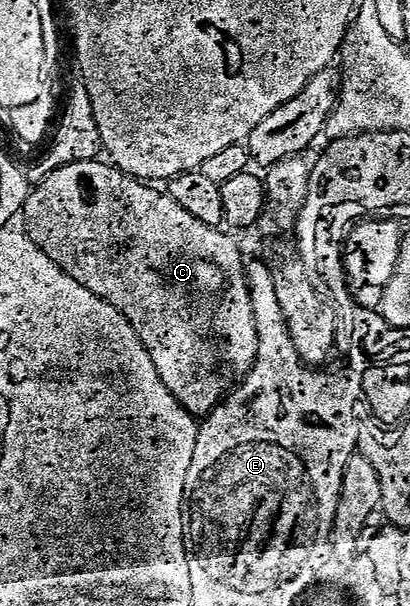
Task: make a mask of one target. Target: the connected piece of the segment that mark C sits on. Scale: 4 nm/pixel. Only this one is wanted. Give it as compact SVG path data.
M102 159L76 160L74 164L67 164L64 168L57 169L49 174L44 180L34 185L33 191L28 195L26 204L23 205L21 220L24 220L25 231L37 247L44 252L65 274L72 276L85 290L97 294L119 311L133 326L133 330L141 338L145 350L149 350L149 358L153 358L153 366L157 366L157 374L161 374L161 382L177 398L177 402L185 409L190 416L206 418L212 410L228 395L232 389L231 372L235 381L242 381L251 372L257 358L259 339L257 338L257 326L254 322L253 302L250 300L250 286L247 281L247 270L245 257L239 253L239 248L226 236L226 231L218 228L205 226L203 222L197 222L185 206L177 206L173 198L166 191L158 192L158 187L142 180L134 180L127 176L121 169L110 162Z

